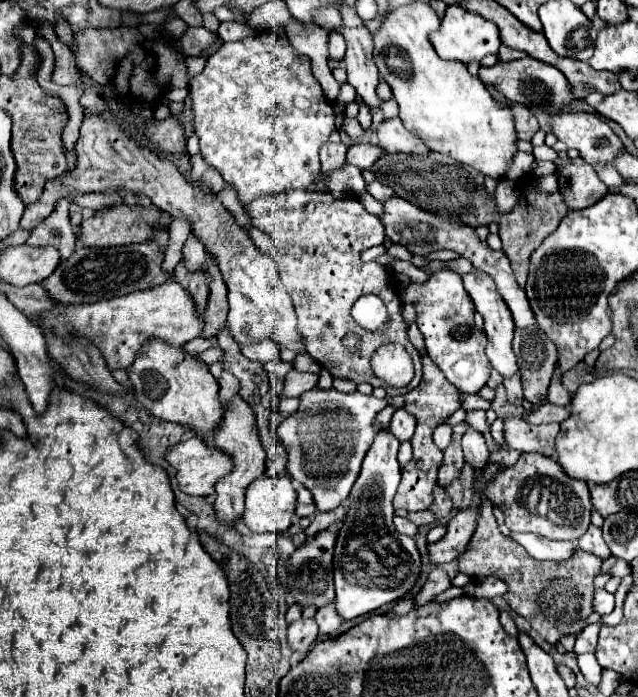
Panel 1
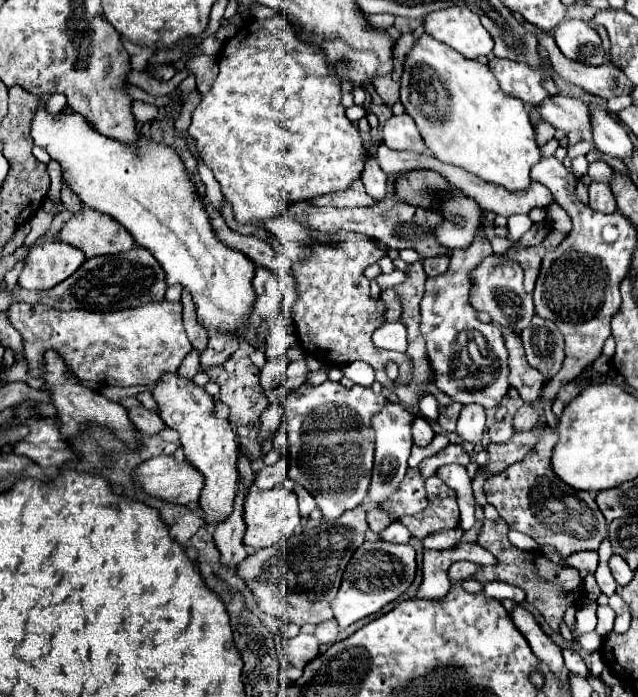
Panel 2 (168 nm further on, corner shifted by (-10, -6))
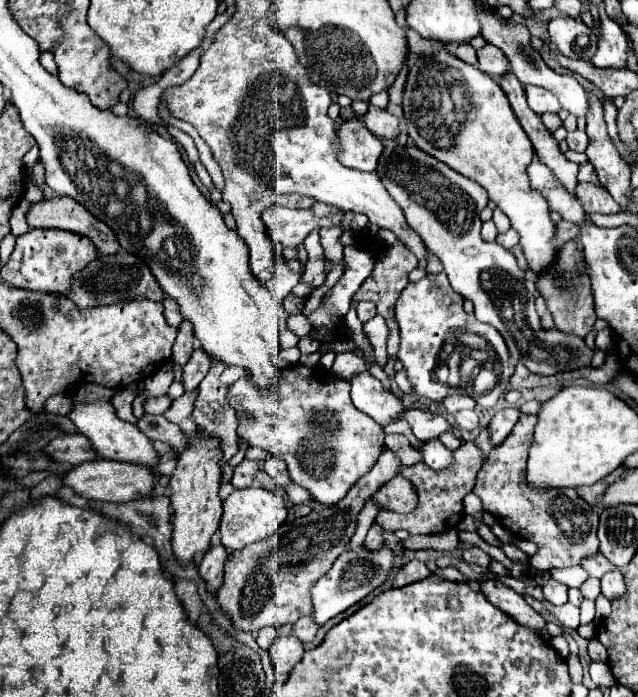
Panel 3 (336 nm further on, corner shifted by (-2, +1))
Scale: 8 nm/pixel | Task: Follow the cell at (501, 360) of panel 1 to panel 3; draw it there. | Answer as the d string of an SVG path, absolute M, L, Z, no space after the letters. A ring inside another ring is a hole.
M519 416L519 422L515 424L509 438L501 446L495 446L491 450L487 464L483 464L477 474L473 492L483 500L485 510L493 514L501 522L501 526L505 526L511 534L517 534L523 540L537 544L537 552L529 560L533 568L551 570L579 566L585 558L599 552L599 512L583 498L579 498L573 488L545 490L541 494L529 488L525 480L525 464L533 428L535 416Z

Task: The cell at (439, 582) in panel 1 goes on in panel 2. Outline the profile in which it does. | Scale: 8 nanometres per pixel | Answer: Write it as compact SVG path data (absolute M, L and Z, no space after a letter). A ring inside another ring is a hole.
M459 561L459 563L453 563L449 567L449 579L451 581L463 581L467 577L473 577L473 573L479 569L479 565L475 563L467 563L467 561Z

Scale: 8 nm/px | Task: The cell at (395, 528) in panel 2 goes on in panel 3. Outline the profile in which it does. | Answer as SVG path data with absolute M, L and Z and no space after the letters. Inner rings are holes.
M375 524L375 526L371 526L371 530L369 530L369 534L367 534L365 542L363 542L363 548L365 548L365 550L369 550L369 552L377 552L377 550L381 548L381 544L383 544L381 526L379 526L379 524Z

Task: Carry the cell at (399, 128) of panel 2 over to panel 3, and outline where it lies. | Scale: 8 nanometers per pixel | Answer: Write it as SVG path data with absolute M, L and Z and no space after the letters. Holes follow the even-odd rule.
M371 104L363 116L363 124L379 138L397 138L401 132L399 120L393 114L389 114L387 110L379 110Z

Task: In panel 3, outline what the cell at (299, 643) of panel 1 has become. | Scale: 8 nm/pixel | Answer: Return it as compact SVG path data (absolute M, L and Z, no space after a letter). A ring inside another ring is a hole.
M279 636L271 648L271 662L273 662L273 668L275 668L275 676L287 676L293 666L301 660L303 656L303 644L299 644L299 640L295 640L293 636Z

